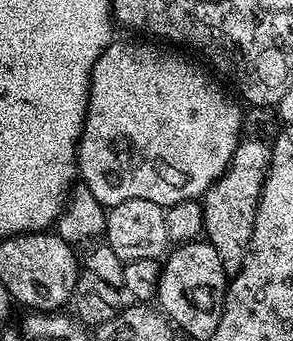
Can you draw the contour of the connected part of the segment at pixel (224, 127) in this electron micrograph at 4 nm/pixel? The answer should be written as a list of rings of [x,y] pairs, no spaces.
[[[111,42],[105,53],[96,61],[94,71],[90,74],[90,100],[86,110],[86,121],[82,125],[82,138],[78,141],[76,171],[81,182],[92,193],[92,197],[96,197],[96,201],[100,201],[107,209],[129,199],[156,201],[156,205],[165,208],[185,199],[198,199],[226,172],[227,165],[232,161],[232,153],[238,147],[240,136],[243,134],[243,108],[230,103],[229,97],[200,68],[193,67],[188,60],[181,59],[170,51],[161,51],[158,47],[149,47],[146,43],[118,42]]]

